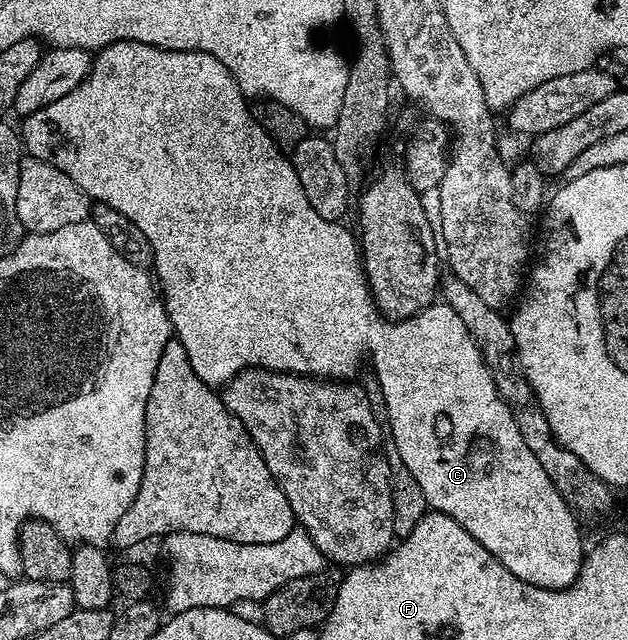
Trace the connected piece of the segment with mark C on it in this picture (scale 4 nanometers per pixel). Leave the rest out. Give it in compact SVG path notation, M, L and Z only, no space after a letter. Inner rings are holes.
M115 42L104 47L103 50L93 57L90 72L82 80L82 84L78 84L78 88L74 88L74 92L66 92L66 96L62 96L62 100L54 100L54 104L46 104L46 108L27 115L23 122L22 146L31 157L42 160L46 164L66 172L66 176L70 176L70 180L74 180L74 184L78 184L78 188L82 188L93 203L110 204L110 208L115 208L117 212L122 212L122 216L127 216L129 220L134 220L134 224L138 224L138 228L142 228L142 232L146 232L146 240L150 240L150 248L154 252L154 278L162 291L168 319L172 322L174 336L182 344L182 348L186 348L186 356L190 356L190 368L194 368L198 380L202 380L207 386L213 388L223 388L238 372L253 368L258 370L281 370L283 374L302 374L317 380L352 380L355 379L352 377L355 376L356 369L363 364L365 354L372 361L372 370L376 373L373 374L374 380L380 386L380 391L384 397L382 409L388 413L386 426L387 429L388 426L392 429L391 445L398 448L398 453L402 455L402 464L406 464L406 468L410 468L414 480L418 480L429 507L433 511L450 516L450 520L462 524L462 528L466 528L466 532L470 532L470 536L474 536L474 540L478 540L478 544L482 544L482 548L486 548L486 552L494 555L506 569L514 572L514 576L518 580L522 580L526 584L534 584L538 588L546 588L547 590L565 590L567 586L572 586L576 583L576 578L580 575L580 568L583 566L586 557L586 545L584 546L583 540L580 539L579 524L581 525L581 523L578 521L572 507L566 504L566 500L558 492L558 488L554 488L554 480L550 480L550 476L546 476L542 464L538 464L538 459L535 458L534 452L530 452L530 448L526 448L526 444L522 440L522 432L518 432L518 424L514 424L514 416L510 416L510 408L506 408L506 404L498 396L498 388L494 384L491 372L488 371L488 365L484 362L483 356L480 355L476 341L466 332L466 324L462 324L462 316L458 316L458 312L454 312L454 308L450 308L446 304L427 306L422 312L418 312L412 318L407 318L401 322L390 322L381 314L380 309L376 307L376 301L372 298L372 291L368 289L368 277L364 274L364 264L357 235L353 231L351 234L344 227L344 224L340 222L322 220L322 216L318 216L318 212L314 212L314 208L310 208L310 200L306 200L306 192L302 192L302 184L298 180L298 172L294 172L291 157L285 151L277 148L274 140L270 140L268 133L256 121L256 115L249 99L238 88L238 84L232 78L232 73L226 68L226 64L222 64L222 60L197 50L163 50L157 46L142 44L141 42Z

